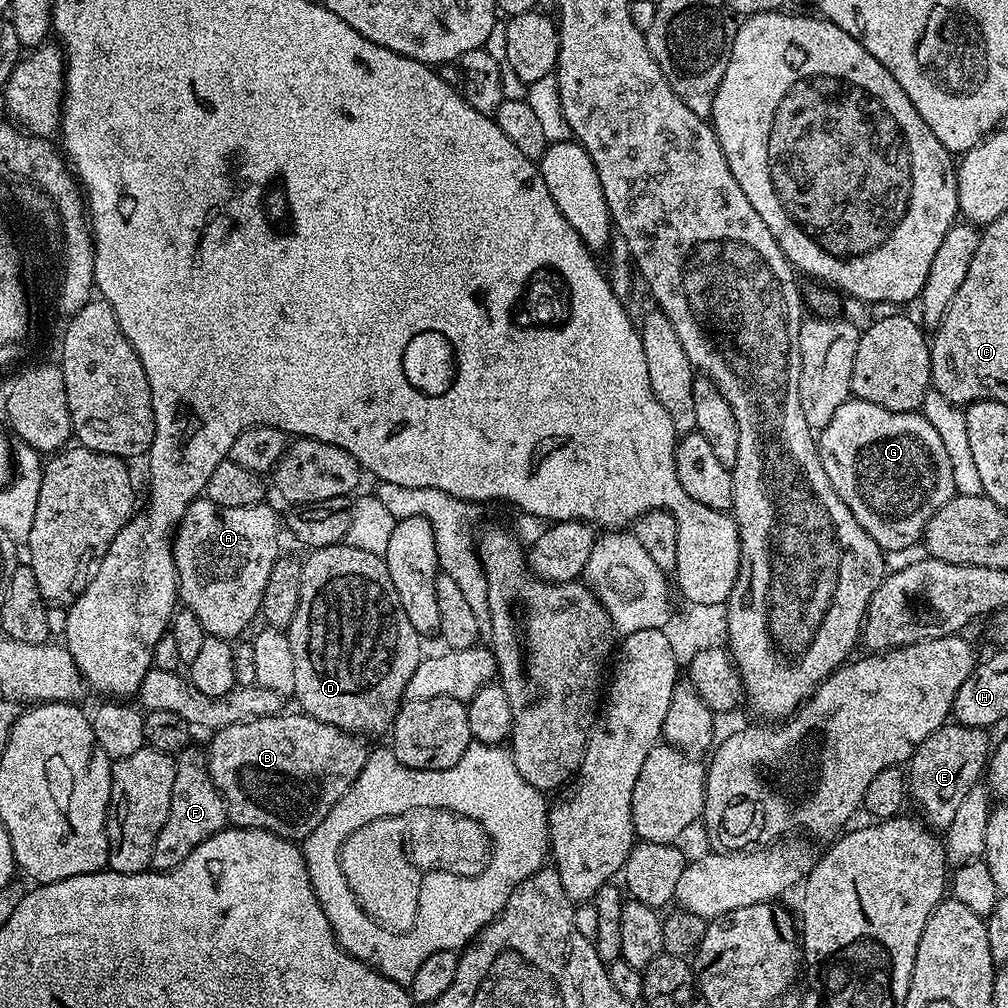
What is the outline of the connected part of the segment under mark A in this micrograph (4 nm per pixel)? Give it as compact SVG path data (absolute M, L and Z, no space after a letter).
M201 498L189 504L184 520L174 537L174 551L176 554L176 579L178 581L178 596L182 601L183 607L187 611L193 612L204 627L208 636L216 636L219 640L235 641L235 636L240 636L252 624L252 619L261 615L260 607L262 606L262 598L266 594L266 586L270 582L270 574L274 570L277 560L282 555L280 549L280 528L282 532L282 524L276 521L276 512L271 508L268 502L252 506L222 506L216 505L207 498Z

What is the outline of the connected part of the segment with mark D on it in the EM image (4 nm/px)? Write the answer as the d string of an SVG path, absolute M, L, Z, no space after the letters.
M347 542L331 544L325 548L318 548L307 553L308 557L303 557L302 563L302 598L298 602L298 610L294 614L292 624L286 630L290 650L294 650L294 700L297 700L299 711L306 716L313 716L318 722L326 722L338 726L347 732L363 734L371 738L379 732L387 733L392 727L393 720L396 719L396 712L399 710L404 700L404 691L410 682L410 674L420 665L422 651L420 643L422 637L419 632L410 626L410 618L406 618L406 610L402 610L402 602L398 598L398 590L394 590L394 582L390 582L390 574L383 556L376 556L373 552L358 550L354 545Z

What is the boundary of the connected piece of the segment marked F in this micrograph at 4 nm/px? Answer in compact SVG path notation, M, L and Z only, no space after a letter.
M186 747L174 756L176 773L174 794L170 794L170 814L166 826L158 830L158 842L154 842L152 855L151 867L158 872L169 872L182 866L202 842L209 840L215 832L221 832L228 824L228 808L210 776L205 749L196 747Z

